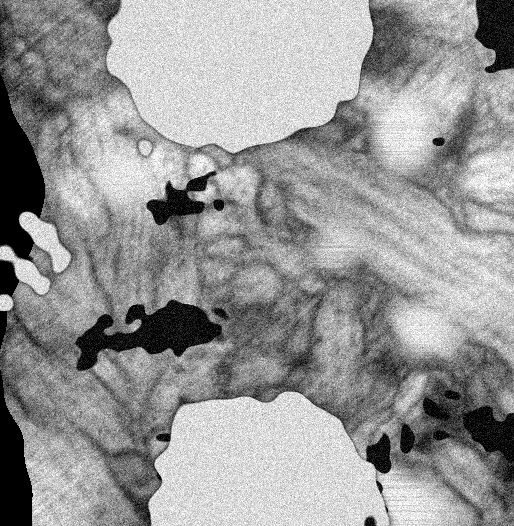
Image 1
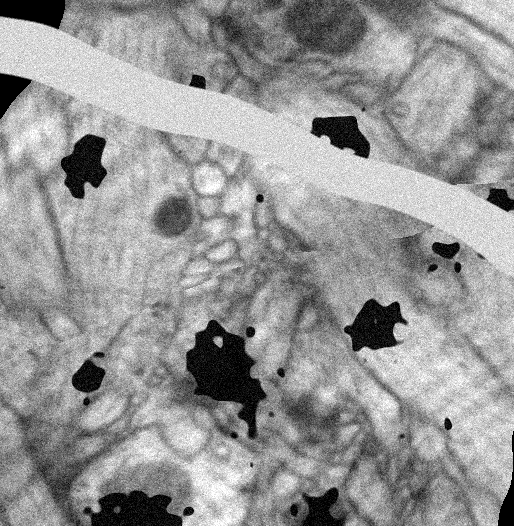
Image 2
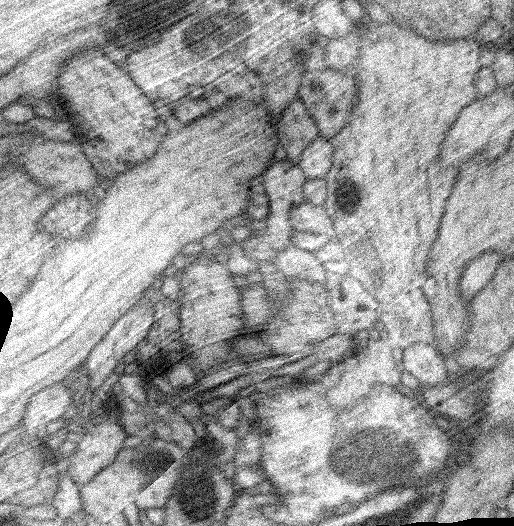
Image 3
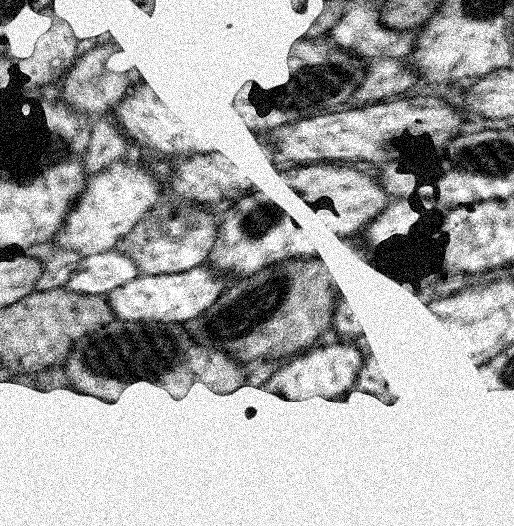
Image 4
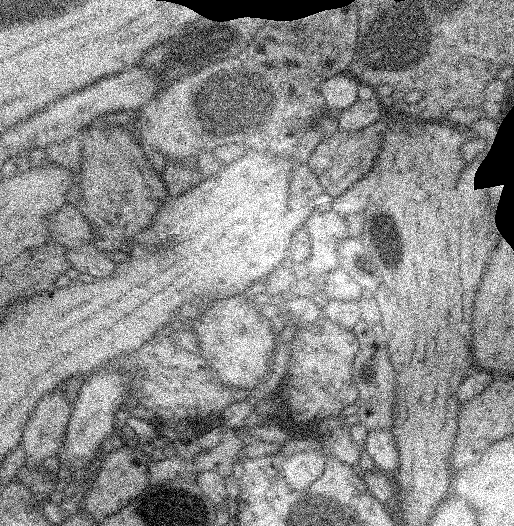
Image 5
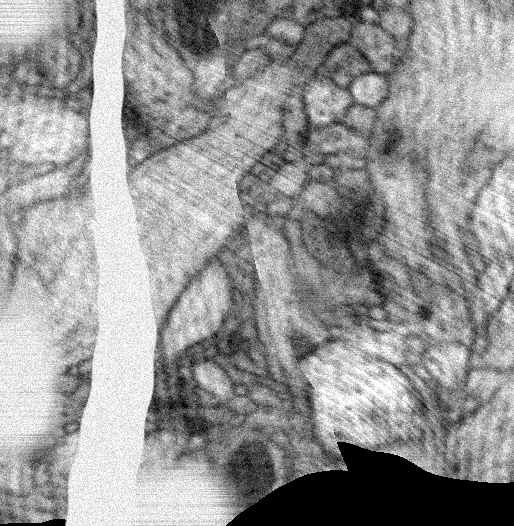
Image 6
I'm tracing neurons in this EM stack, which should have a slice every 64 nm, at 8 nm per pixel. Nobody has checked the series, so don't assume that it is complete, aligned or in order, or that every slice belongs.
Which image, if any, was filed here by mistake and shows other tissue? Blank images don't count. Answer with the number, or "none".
4

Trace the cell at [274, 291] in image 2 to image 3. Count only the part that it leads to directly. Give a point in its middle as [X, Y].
[205, 314]

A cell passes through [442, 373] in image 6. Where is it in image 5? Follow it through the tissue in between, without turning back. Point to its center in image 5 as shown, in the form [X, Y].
[380, 444]

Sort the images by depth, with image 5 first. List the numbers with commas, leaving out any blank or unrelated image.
5, 2, 3, 1, 6

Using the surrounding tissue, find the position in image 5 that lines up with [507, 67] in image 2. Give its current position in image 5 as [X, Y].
[52, 124]

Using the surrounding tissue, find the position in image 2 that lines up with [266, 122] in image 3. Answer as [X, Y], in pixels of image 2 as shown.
[274, 97]

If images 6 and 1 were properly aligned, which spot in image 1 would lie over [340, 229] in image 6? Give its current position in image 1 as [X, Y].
[252, 320]

